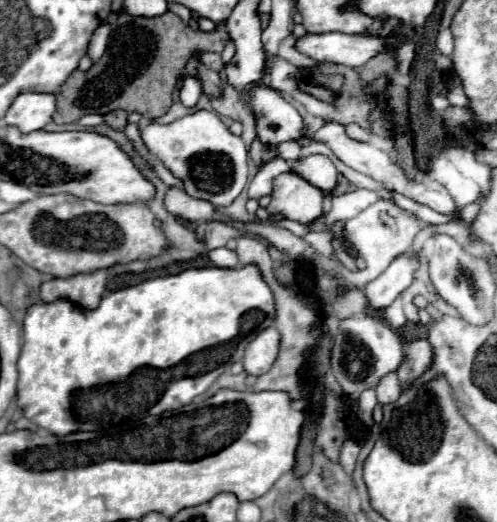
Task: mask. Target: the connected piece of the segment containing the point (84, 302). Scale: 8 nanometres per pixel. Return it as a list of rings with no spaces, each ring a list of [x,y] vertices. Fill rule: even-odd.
[[[107,270],[95,274],[79,274],[75,278],[55,278],[41,286],[41,300],[69,300],[85,310],[95,310],[103,298],[107,284]]]

